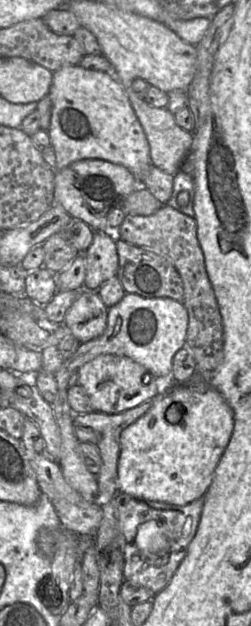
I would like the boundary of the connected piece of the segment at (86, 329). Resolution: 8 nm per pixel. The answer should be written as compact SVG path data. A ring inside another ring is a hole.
M82 289L66 313L63 325L66 325L80 343L86 343L101 336L107 327L108 307L96 291Z

